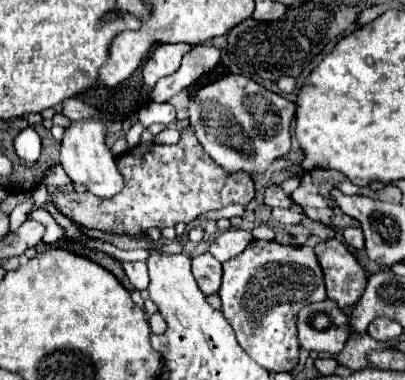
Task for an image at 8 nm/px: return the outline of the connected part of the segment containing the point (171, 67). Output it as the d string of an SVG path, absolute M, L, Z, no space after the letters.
M173 43L173 45L159 45L149 61L143 65L143 81L153 87L157 79L167 77L171 73L175 73L181 65L183 55L191 49L189 43Z

